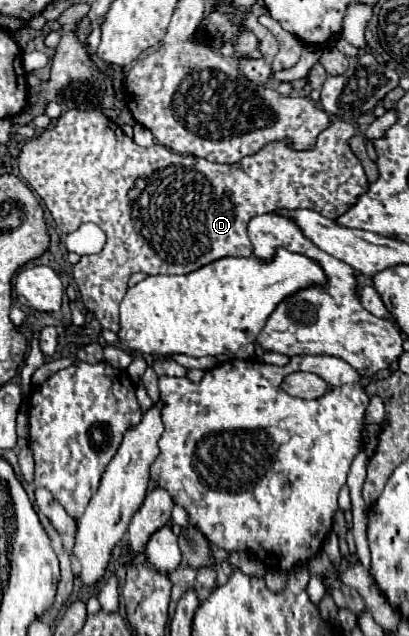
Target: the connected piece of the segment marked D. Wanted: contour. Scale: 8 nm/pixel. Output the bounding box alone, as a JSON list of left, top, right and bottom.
[17,108,369,332]

